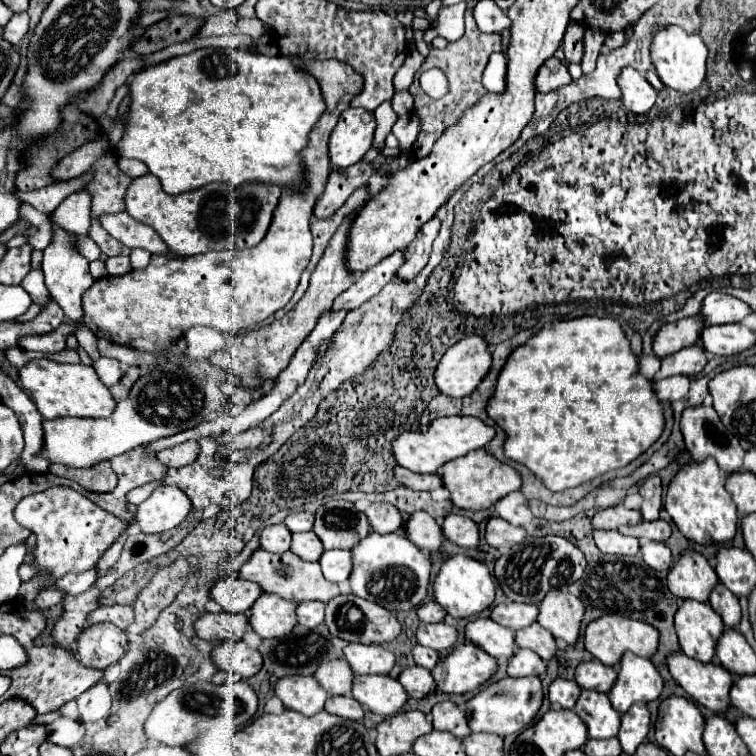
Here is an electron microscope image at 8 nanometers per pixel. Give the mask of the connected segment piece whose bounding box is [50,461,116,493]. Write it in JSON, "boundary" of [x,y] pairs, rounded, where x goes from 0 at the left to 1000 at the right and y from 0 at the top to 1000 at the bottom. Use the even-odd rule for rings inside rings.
{"boundary":[[[135,610],[132,615],[124,615],[122,620],[93,620],[87,615],[69,615],[66,626],[90,631],[101,639],[106,639],[116,649],[127,652],[143,652],[153,644],[153,626],[146,618],[146,610]]]}

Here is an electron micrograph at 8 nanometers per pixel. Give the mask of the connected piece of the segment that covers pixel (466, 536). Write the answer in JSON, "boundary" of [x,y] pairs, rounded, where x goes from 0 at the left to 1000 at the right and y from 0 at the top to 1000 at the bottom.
{"boundary":[[[593,681],[585,689],[585,702],[587,702],[590,713],[595,713],[598,718],[603,718],[608,724],[619,724],[619,726],[632,724],[632,716],[635,716],[632,694],[622,684]]]}

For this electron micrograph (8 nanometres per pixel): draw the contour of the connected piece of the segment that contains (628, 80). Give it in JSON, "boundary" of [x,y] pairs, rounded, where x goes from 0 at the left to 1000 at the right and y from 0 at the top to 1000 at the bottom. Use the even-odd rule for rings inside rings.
{"boundary":[[[823,91],[817,102],[817,112],[823,118],[823,136],[836,149],[854,149],[868,136],[870,120],[857,110],[857,104],[841,91]]]}

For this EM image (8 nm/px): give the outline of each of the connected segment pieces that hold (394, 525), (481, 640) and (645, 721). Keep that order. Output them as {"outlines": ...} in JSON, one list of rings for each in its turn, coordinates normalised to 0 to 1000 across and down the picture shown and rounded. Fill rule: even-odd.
{"outlines":[[[[492,665],[484,673],[484,684],[489,689],[492,702],[503,708],[524,705],[534,697],[534,681],[516,665]]],[[[627,819],[616,827],[616,845],[653,872],[675,872],[683,861],[680,835],[651,819]]],[[[836,933],[836,938],[828,946],[823,946],[823,962],[817,970],[825,996],[839,999],[844,985],[854,978],[857,967],[860,967],[860,940],[854,938],[854,933]]]]}

